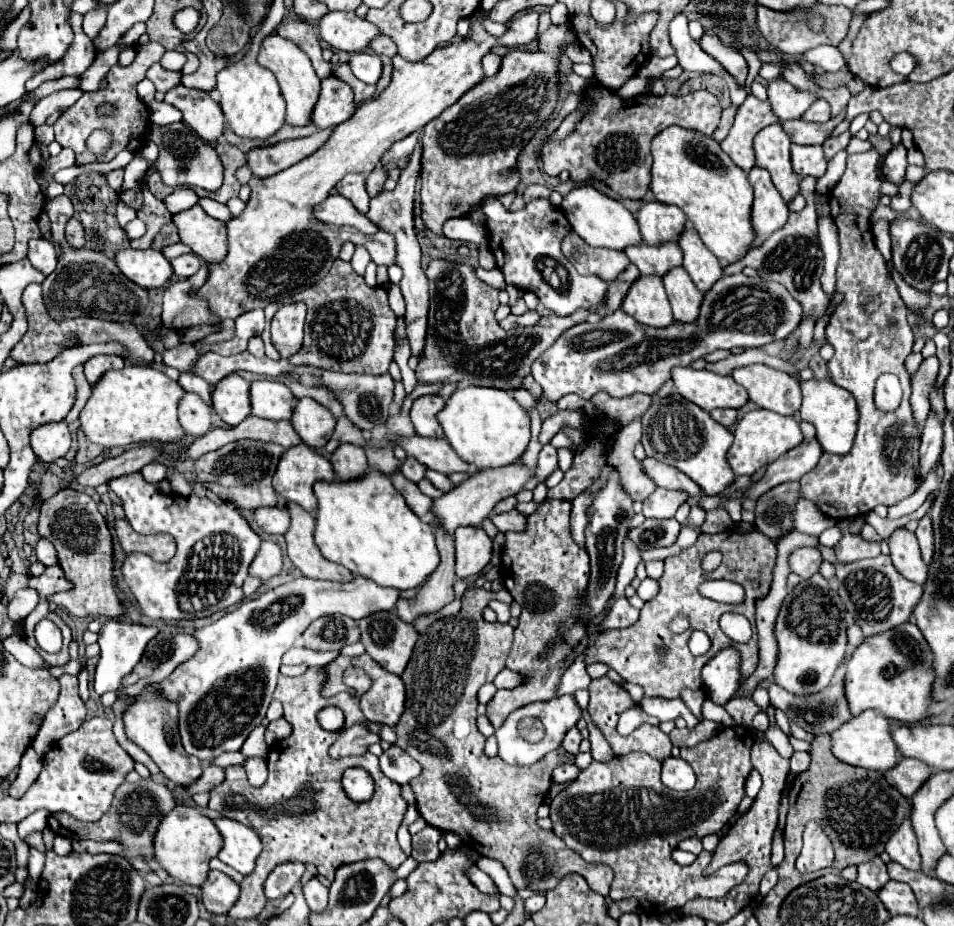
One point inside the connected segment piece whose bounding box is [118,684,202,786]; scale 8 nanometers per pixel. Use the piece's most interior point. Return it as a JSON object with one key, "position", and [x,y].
{"position":[151,720]}

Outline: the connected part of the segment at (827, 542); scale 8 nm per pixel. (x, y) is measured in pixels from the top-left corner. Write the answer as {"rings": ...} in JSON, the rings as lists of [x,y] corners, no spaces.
{"rings":[[[833,526],[828,528],[828,530],[824,530],[822,534],[818,536],[819,542],[822,542],[824,546],[828,546],[828,548],[832,548],[834,544],[837,544],[842,536],[841,530],[837,526]]]}

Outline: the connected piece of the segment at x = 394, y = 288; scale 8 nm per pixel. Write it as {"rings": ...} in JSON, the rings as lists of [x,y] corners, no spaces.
{"rings":[[[398,284],[391,285],[388,291],[388,301],[390,308],[392,308],[397,317],[404,316],[406,304]]]}

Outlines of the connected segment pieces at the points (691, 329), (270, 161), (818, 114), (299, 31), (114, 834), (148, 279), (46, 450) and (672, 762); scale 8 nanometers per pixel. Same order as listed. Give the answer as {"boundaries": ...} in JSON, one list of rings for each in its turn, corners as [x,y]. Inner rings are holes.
{"boundaries":[[[[744,274],[722,276],[714,288],[704,294],[700,316],[694,322],[672,322],[670,326],[654,328],[616,310],[598,324],[584,322],[566,330],[554,346],[532,364],[532,376],[544,390],[540,396],[544,404],[558,402],[568,392],[586,400],[598,390],[606,390],[616,398],[634,392],[654,396],[670,378],[674,366],[690,366],[694,360],[718,348],[758,348],[774,340],[784,340],[798,326],[800,316],[802,308],[798,300],[794,300],[782,284]]],[[[326,128],[326,130],[318,130],[308,138],[294,138],[294,140],[284,140],[272,146],[252,148],[246,154],[248,168],[260,178],[278,174],[280,170],[286,170],[288,166],[314,154],[330,138],[332,132],[334,128]]],[[[816,100],[802,116],[802,120],[814,120],[814,122],[826,122],[830,118],[830,106],[826,100]]],[[[288,10],[286,16],[282,18],[282,22],[276,26],[276,32],[282,38],[292,40],[298,48],[302,48],[308,54],[308,58],[314,64],[314,70],[316,70],[318,78],[326,78],[326,76],[332,74],[332,64],[322,58],[322,48],[318,44],[318,36],[316,36],[316,30],[314,30],[312,24],[302,22],[298,18],[298,14]]],[[[144,780],[144,782],[136,782],[136,784],[122,784],[122,788],[118,788],[118,792],[114,794],[110,812],[106,812],[106,816],[102,816],[102,820],[94,822],[94,824],[82,824],[80,820],[74,820],[72,816],[66,814],[52,814],[48,818],[48,826],[58,834],[66,838],[66,830],[72,838],[90,838],[90,840],[122,840],[122,844],[126,844],[124,848],[124,856],[130,854],[132,848],[140,848],[144,856],[152,856],[152,840],[154,840],[154,832],[158,828],[160,818],[170,812],[174,808],[174,798],[170,794],[170,790],[164,784],[156,784],[152,780]]],[[[122,248],[116,252],[116,264],[120,272],[142,288],[160,288],[172,276],[172,266],[158,250],[134,250]]],[[[48,422],[32,428],[30,444],[42,462],[54,462],[70,448],[70,432],[66,422]]],[[[670,756],[662,762],[662,782],[674,790],[690,790],[694,788],[696,776],[686,760]]]]}

